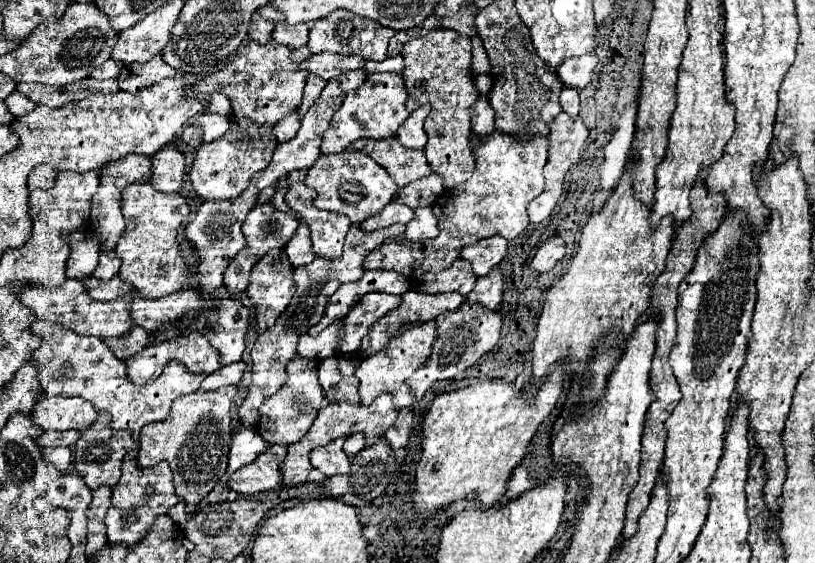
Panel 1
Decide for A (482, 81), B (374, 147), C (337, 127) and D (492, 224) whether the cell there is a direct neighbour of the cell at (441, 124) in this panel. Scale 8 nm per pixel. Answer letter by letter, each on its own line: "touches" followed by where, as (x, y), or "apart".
A: touches (475, 86)
B: touches (427, 161)
C: touches (407, 93)
D: touches (472, 171)

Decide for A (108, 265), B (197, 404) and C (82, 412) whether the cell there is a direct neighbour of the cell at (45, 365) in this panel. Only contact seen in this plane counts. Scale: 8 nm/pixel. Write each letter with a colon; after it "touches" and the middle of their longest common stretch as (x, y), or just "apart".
A: apart
B: touches (167, 416)
C: touches (76, 396)

